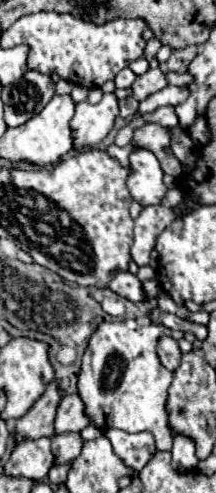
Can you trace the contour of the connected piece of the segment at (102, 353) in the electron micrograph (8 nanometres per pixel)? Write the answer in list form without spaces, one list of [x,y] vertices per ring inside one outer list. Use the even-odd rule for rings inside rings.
[[[136,319],[100,323],[82,357],[78,395],[82,397],[86,413],[92,417],[96,427],[114,427],[128,433],[148,431],[154,435],[158,451],[170,451],[172,435],[166,405],[172,371],[168,371],[156,355],[156,341],[162,335],[170,335],[174,339],[184,337],[182,331],[172,331],[156,323],[140,325]]]

